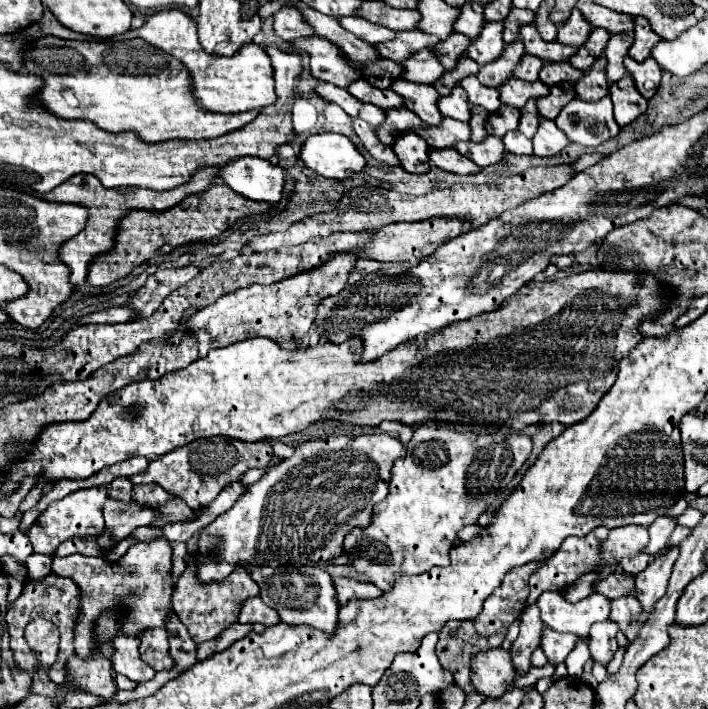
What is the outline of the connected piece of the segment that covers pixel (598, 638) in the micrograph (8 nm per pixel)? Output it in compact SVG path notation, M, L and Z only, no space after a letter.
M605 620L601 624L593 624L591 628L591 640L589 640L589 650L591 650L591 658L599 664L607 664L613 654L617 652L619 644L615 640L617 634L617 624L613 624L611 620Z

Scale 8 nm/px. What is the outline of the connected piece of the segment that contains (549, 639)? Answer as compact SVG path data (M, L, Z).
M551 628L543 630L541 646L545 650L545 656L549 658L551 664L561 664L569 656L569 652L575 648L577 636L569 632L553 632Z

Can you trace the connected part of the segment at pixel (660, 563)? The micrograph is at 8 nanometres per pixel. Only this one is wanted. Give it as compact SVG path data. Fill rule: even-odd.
M677 548L659 556L643 572L637 574L637 578L635 578L635 596L641 602L641 616L637 616L637 620L633 620L633 624L629 624L629 632L625 632L625 636L631 644L637 638L637 632L641 630L641 624L645 624L645 620L649 618L649 612L653 612L653 604L665 594L667 580L671 576L671 568L673 568L675 560L677 560Z

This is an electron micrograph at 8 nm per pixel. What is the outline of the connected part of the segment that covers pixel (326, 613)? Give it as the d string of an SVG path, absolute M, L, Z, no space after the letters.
M299 566L299 568L253 568L251 578L261 588L261 600L279 612L285 624L309 624L323 632L333 632L337 628L337 608L335 588L331 576L319 566Z

